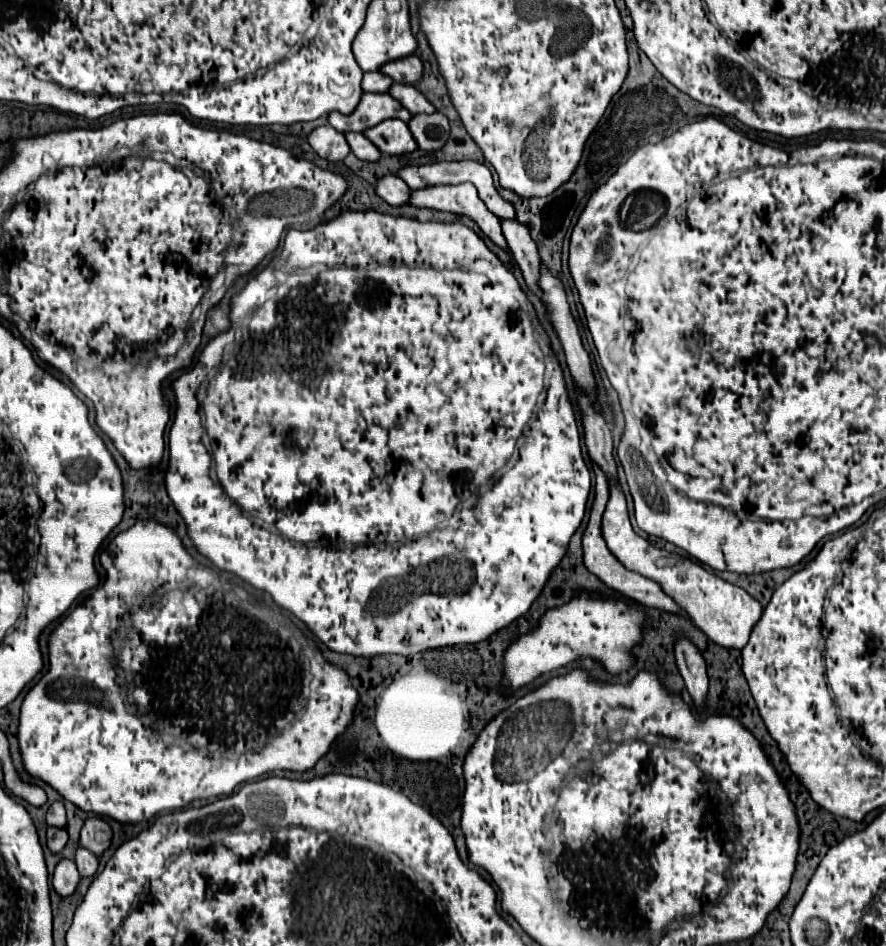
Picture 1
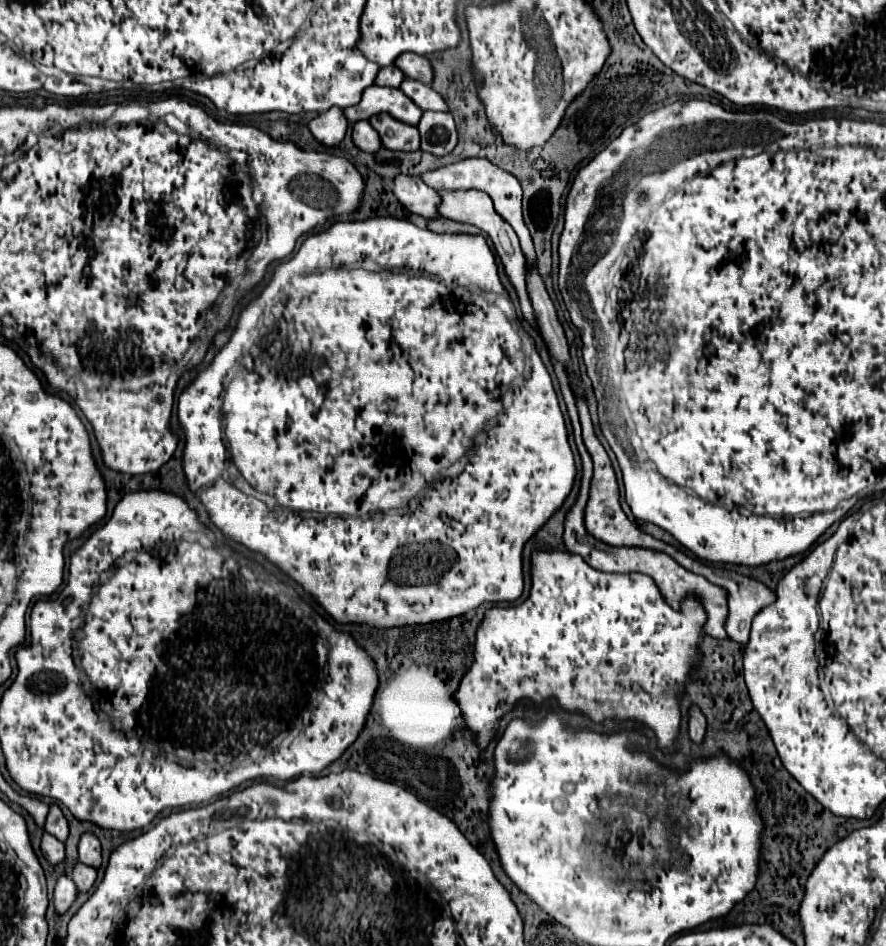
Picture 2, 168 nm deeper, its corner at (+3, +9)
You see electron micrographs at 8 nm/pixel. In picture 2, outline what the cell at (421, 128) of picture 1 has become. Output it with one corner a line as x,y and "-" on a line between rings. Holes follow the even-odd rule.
426,111
418,123
420,149
424,153
444,157
450,155
458,143
456,125
450,113
430,113

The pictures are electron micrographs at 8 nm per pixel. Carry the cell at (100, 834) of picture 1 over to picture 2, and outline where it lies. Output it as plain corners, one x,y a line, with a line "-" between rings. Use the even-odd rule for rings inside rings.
84,833
78,845
78,853
80,853
80,861
84,865
90,865
94,869
100,867
102,863
102,855
100,855
100,841
92,835
92,833

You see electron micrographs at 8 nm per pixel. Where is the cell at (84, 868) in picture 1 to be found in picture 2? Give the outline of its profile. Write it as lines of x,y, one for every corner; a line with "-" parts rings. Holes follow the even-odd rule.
76,863
76,867
72,869
72,881
78,893
86,893
96,883
96,869
86,867
84,863

